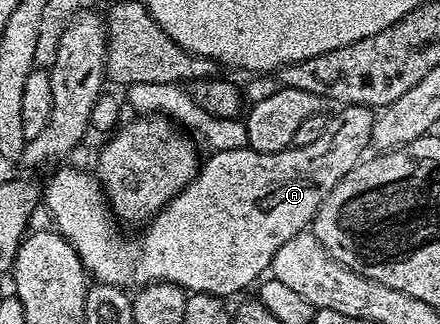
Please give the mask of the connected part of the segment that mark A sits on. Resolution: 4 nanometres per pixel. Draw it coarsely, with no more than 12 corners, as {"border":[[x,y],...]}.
{"border":[[372,110],[313,143],[212,152],[140,237],[94,172],[41,197],[96,282],[230,299],[364,160]]}

